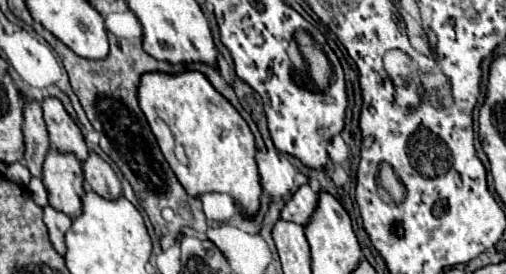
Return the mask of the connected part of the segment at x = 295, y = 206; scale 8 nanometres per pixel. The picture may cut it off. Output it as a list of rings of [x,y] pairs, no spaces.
[[[304,183],[284,203],[284,207],[280,211],[280,217],[284,221],[294,221],[298,225],[306,225],[312,211],[316,209],[316,201],[318,201],[318,195],[312,191],[312,187],[308,183]]]

